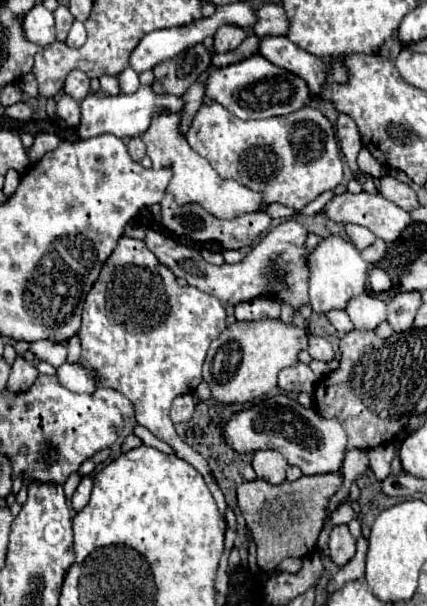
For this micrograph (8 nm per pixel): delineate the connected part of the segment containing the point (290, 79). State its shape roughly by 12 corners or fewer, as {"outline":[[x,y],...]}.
{"outline":[[263,55],[215,67],[205,97],[239,119],[301,109],[301,77]]}

